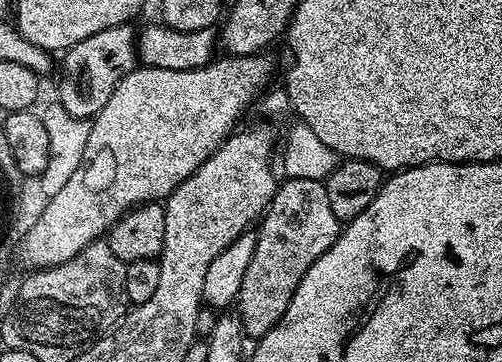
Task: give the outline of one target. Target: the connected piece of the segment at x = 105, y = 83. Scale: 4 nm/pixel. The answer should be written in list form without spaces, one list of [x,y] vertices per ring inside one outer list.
[[[121,23],[104,33],[92,33],[61,56],[62,71],[66,74],[66,95],[56,101],[64,109],[73,111],[76,117],[90,119],[112,97],[116,85],[136,66],[136,31],[130,23]]]

